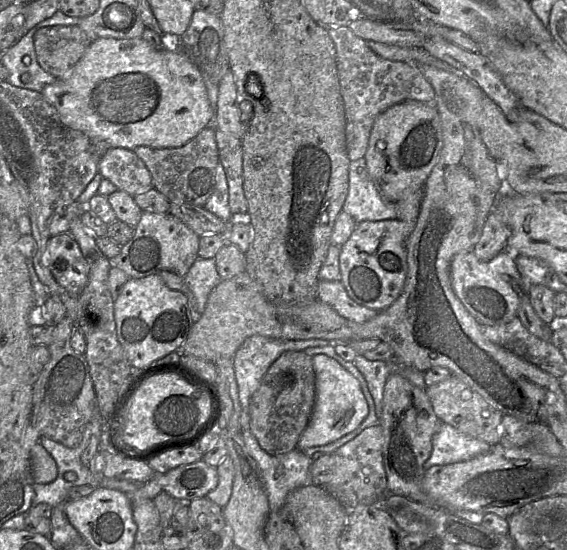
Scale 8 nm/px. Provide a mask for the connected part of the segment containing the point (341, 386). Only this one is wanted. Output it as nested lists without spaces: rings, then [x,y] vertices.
[[[325,354],[314,355],[312,362],[315,370],[315,403],[310,420],[298,441],[297,447],[302,451],[306,448],[329,444],[352,432],[365,420],[369,412],[369,407],[361,390],[359,381],[341,364]]]

